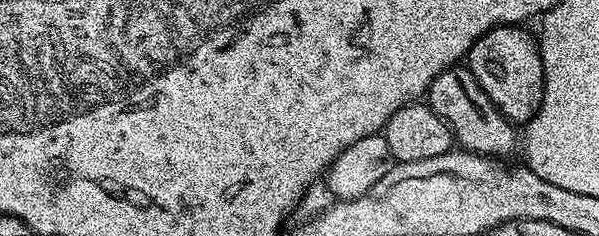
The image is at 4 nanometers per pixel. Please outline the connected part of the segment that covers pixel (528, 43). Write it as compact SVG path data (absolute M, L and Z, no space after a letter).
M496 25L474 42L468 54L470 74L484 95L488 95L488 99L492 99L494 106L512 123L525 123L534 118L542 105L546 86L539 42L535 34L533 37L522 29L525 28L518 25Z

